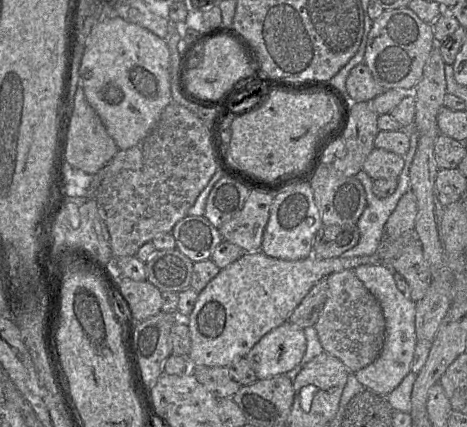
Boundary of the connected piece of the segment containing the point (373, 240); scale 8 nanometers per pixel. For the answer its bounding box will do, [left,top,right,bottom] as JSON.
[339,126,417,258]

